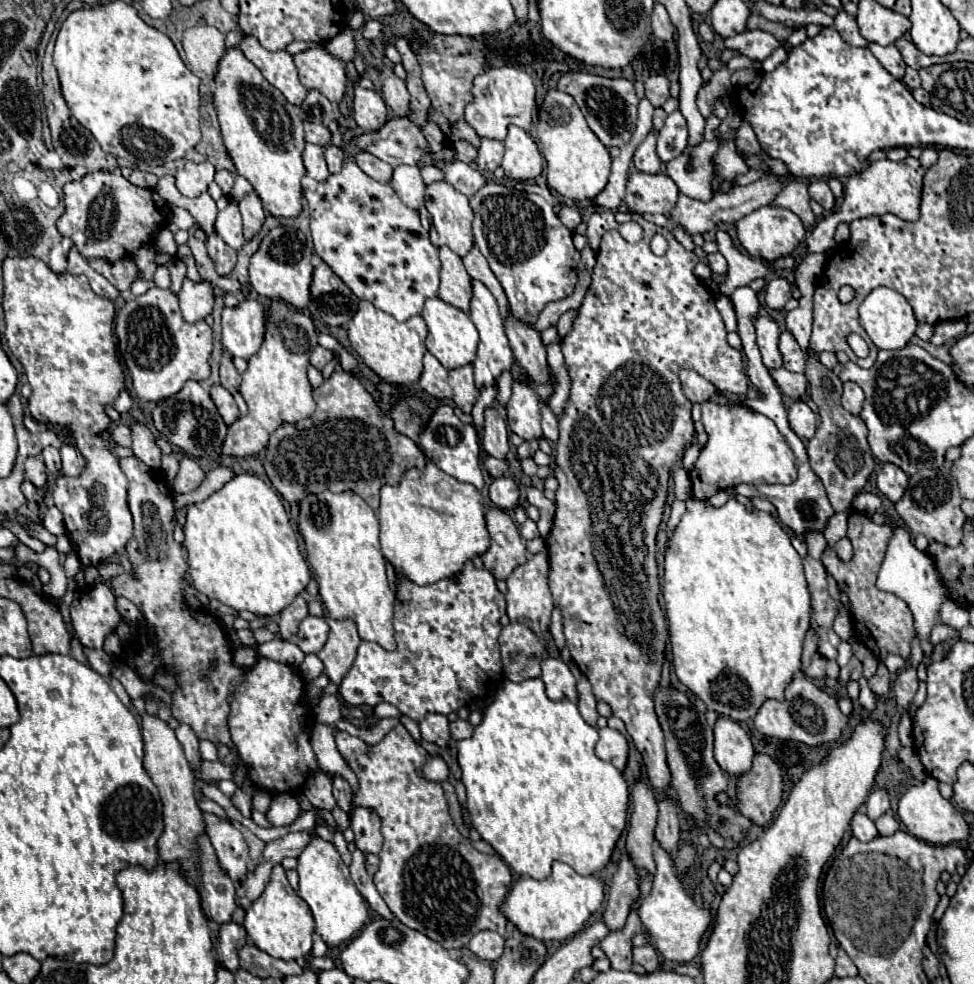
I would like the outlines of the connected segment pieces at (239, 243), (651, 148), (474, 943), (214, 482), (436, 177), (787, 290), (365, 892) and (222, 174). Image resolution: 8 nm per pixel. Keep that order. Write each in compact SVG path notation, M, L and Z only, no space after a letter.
M229 203L223 211L219 211L217 215L217 233L221 235L221 239L233 247L233 249L241 249L245 245L245 237L243 237L243 223L241 223L241 213L239 207L235 203Z
M651 129L647 133L647 137L643 139L643 143L637 147L635 155L633 155L633 165L635 169L639 171L645 171L645 173L659 173L661 171L661 159L655 151L655 143L657 143L657 129Z
M479 931L467 945L479 959L497 961L503 953L505 939L495 931Z
M217 467L217 469L211 469L203 483L191 491L191 493L185 493L185 495L175 495L175 507L181 509L183 505L189 505L189 503L197 503L197 501L205 501L211 493L219 491L229 479L233 477L233 473L227 469L227 467Z
M433 165L423 167L423 169L421 169L421 175L423 175L423 181L425 181L427 185L431 185L431 183L435 183L435 181L443 181L443 179L441 179L441 169L439 169L439 167L433 167Z
M775 277L765 287L765 303L769 309L781 311L783 305L791 299L791 285L783 277Z
M357 849L353 853L353 863L351 863L349 871L351 871L351 879L353 879L355 887L357 887L357 891L365 897L369 907L375 913L379 913L383 919L393 919L393 913L389 911L389 907L381 899L381 895L379 895L379 891L377 891L377 887L373 883L373 877L367 875L367 871L365 871L365 853L363 851Z
M217 171L215 183L219 183L219 187L223 189L225 195L229 195L229 191L233 187L233 173L231 171Z

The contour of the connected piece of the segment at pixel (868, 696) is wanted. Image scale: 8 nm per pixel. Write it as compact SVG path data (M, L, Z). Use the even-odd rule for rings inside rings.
M861 677L859 679L859 685L861 685L861 695L859 695L861 707L867 709L867 711L875 711L875 693L867 687L867 679Z

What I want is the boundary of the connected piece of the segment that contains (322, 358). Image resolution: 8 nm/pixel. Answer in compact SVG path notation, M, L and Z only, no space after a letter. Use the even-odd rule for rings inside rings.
M319 345L311 353L311 365L317 367L317 369L323 369L331 359L333 359L333 353L327 351L327 349L323 349L323 347L319 347Z

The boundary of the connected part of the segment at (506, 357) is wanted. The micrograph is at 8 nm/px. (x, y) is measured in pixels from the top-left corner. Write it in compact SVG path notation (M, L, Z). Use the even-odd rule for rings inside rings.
M473 281L473 297L471 297L471 311L469 311L469 317L471 317L471 321L473 321L473 325L477 327L479 337L481 337L481 339L479 339L477 357L475 357L475 361L473 361L477 389L495 387L499 375L501 375L505 369L511 369L511 365L515 363L515 359L513 359L513 351L511 351L511 347L509 347L509 343L507 343L503 319L501 319L501 315L499 315L495 297L493 297L493 295L489 293L489 289L487 289L483 283L479 283L479 281Z

